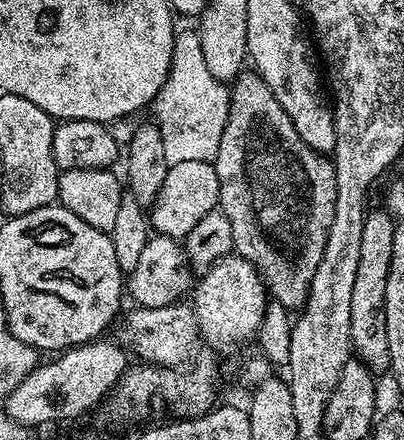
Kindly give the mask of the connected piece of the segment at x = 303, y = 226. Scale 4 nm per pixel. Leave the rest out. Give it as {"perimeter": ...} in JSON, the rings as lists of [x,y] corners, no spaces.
{"perimeter":[[[242,72],[231,83],[227,124],[223,128],[223,136],[219,140],[219,152],[212,163],[219,176],[219,208],[225,213],[228,222],[231,224],[234,251],[240,258],[246,258],[260,272],[262,280],[265,281],[268,297],[272,301],[283,304],[286,310],[290,312],[300,311],[309,295],[311,280],[315,276],[315,268],[319,268],[319,264],[323,260],[323,248],[327,244],[331,220],[335,216],[337,189],[335,188],[335,168],[332,161],[324,153],[313,150],[300,138],[291,116],[280,106],[279,100],[275,98],[275,93],[264,82],[261,75],[256,72],[250,72],[250,74]]]}

